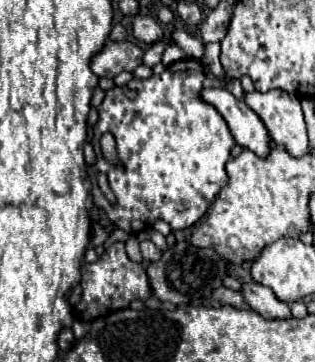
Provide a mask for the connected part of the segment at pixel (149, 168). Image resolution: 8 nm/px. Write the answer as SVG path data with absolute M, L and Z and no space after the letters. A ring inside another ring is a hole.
M185 57L185 59L181 59L181 61L171 63L161 75L153 75L153 77L149 77L149 79L143 79L143 81L133 79L133 81L127 83L127 87L113 87L111 91L105 93L105 99L103 99L103 103L101 103L101 107L99 107L99 123L95 125L91 145L93 145L95 155L97 155L95 171L107 175L109 185L111 185L111 191L113 191L113 195L115 195L115 203L109 203L109 201L101 195L101 189L97 187L97 175L89 175L89 179L91 179L91 183L93 183L93 191L91 191L91 193L93 193L93 201L95 201L99 207L105 209L107 217L109 217L117 227L125 229L125 231L131 233L131 235L143 231L145 227L151 227L157 219L167 221L167 223L171 225L171 229L185 229L185 227L191 227L195 221L199 221L199 219L205 215L205 211L209 209L209 205L215 201L217 193L229 183L229 177L227 177L227 173L225 173L225 163L227 163L227 159L229 159L229 153L231 153L231 147L235 145L235 141L233 141L233 137L231 137L231 131L229 131L225 119L219 115L219 111L217 111L211 103L207 103L207 101L201 97L201 91L203 91L203 89L209 89L209 87L225 87L225 81L219 79L219 77L215 77L201 61L191 59L191 57ZM127 91L135 91L137 97L135 97L135 99L129 99L129 97L127 97ZM105 131L113 133L113 137L115 137L115 143L117 143L117 163L109 163L109 161L103 157L103 153L101 153L99 139L101 139L101 135L103 135Z

